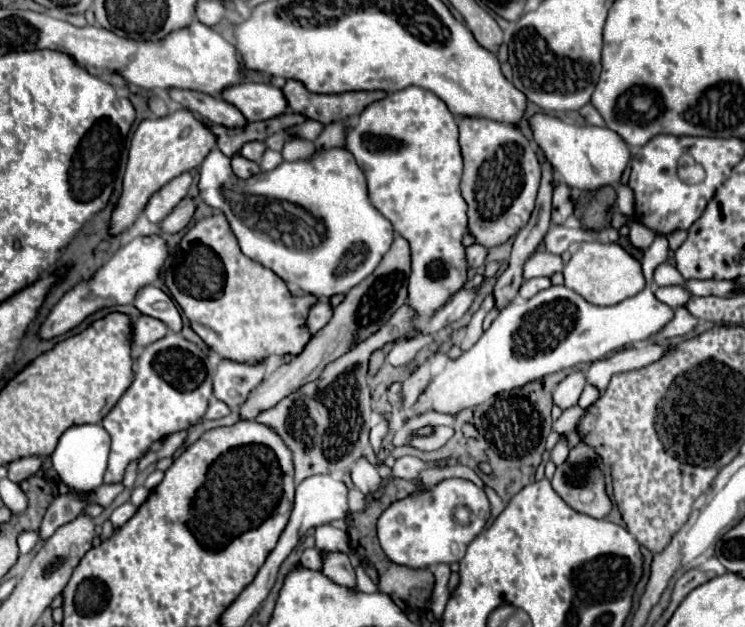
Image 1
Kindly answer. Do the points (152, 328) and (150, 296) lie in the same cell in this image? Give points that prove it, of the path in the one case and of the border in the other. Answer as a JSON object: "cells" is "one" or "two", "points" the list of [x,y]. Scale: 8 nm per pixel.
{"cells":"two","points":[[142,314],[159,319],[159,321],[167,325],[170,332]]}

